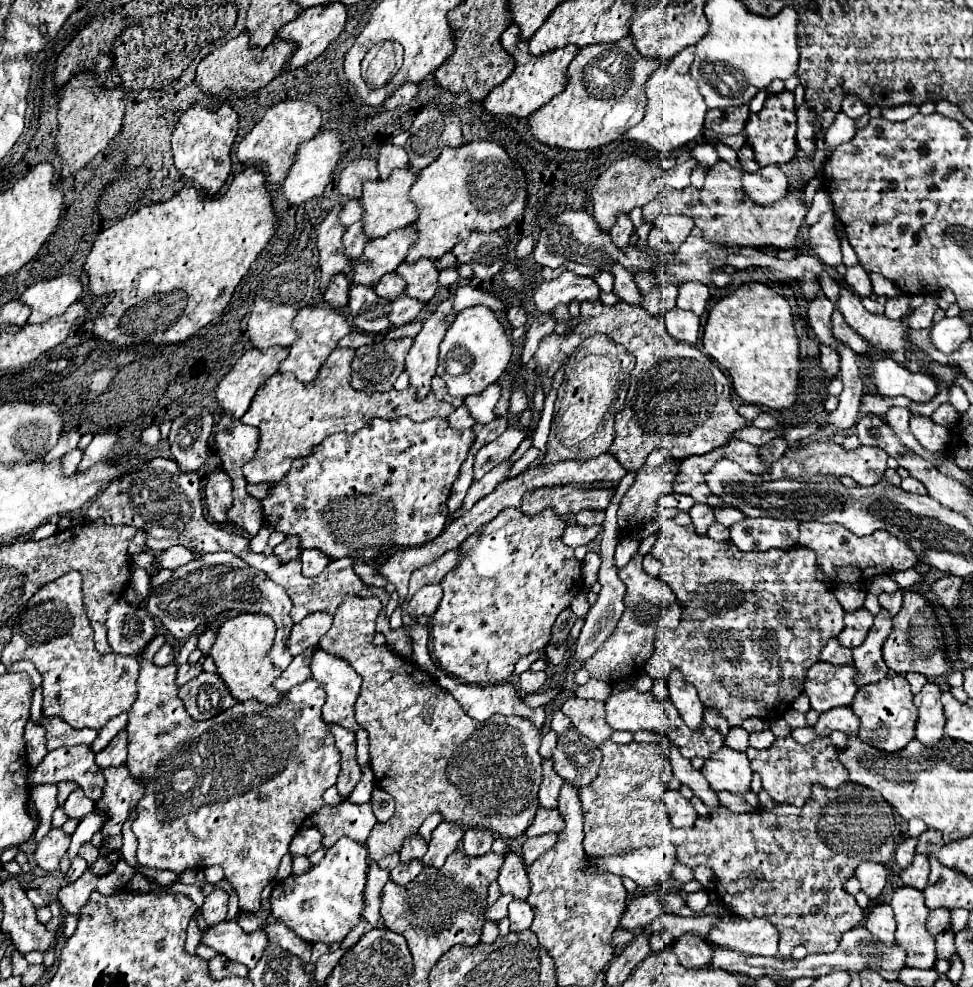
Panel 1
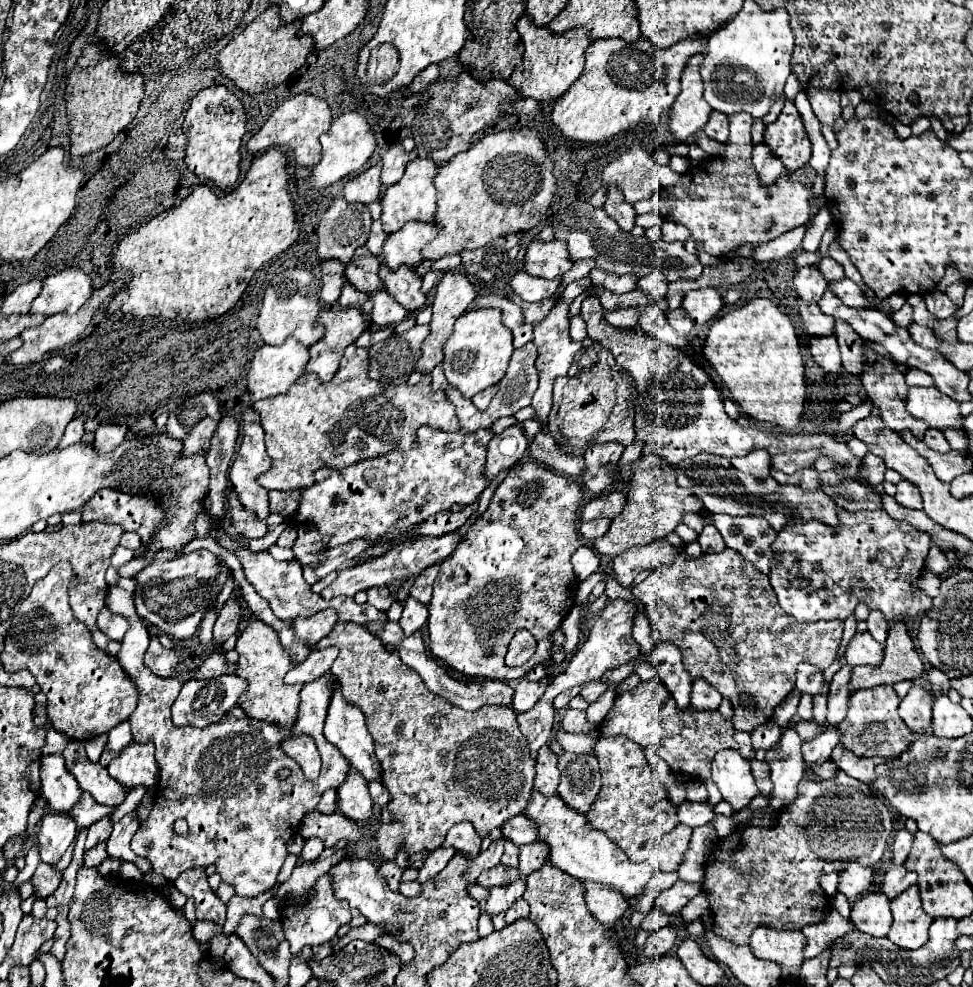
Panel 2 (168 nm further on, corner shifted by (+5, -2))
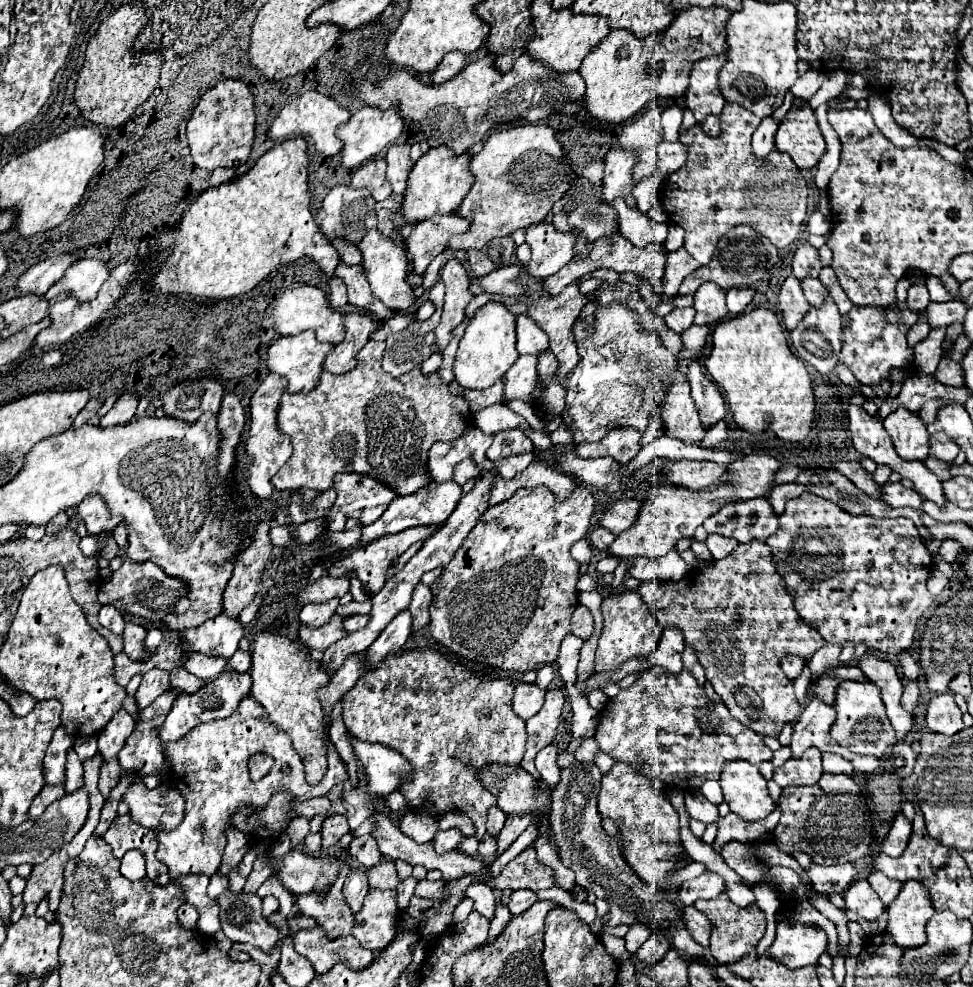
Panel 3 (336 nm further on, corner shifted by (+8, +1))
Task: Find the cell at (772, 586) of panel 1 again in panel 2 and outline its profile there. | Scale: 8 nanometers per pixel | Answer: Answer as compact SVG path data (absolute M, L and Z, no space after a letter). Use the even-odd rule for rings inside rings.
M675 548L675 552L675 564L653 570L639 586L633 588L633 594L645 604L653 626L653 640L667 640L679 646L689 674L693 678L709 680L709 684L715 686L723 698L731 700L735 728L741 732L751 732L769 722L773 710L795 688L795 668L799 662L815 664L819 670L827 670L833 664L843 636L843 622L821 620L799 624L793 616L787 616L779 608L769 576L759 572L749 562L735 560L739 556L729 548L725 548L721 554L701 554L695 560L685 556L685 548Z

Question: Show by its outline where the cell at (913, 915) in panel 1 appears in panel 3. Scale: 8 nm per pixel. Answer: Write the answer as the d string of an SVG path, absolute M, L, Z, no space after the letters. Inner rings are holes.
M906 881L896 901L886 907L886 933L900 947L920 947L926 943L924 927L934 915L926 889L918 881Z

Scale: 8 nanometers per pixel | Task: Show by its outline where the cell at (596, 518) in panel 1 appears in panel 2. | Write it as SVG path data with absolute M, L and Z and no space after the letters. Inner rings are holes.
M591 520L591 522L583 522L579 530L581 530L581 536L587 542L591 542L591 540L595 540L599 536L605 536L607 530L609 530L609 526L611 526L609 520Z

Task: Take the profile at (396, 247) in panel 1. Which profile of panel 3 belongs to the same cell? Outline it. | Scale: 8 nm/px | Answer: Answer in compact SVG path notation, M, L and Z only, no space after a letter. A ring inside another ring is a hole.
M436 215L428 221L416 223L406 239L406 251L410 251L414 271L424 273L430 261L444 251L446 241L456 233L464 233L468 225L468 219L456 215Z

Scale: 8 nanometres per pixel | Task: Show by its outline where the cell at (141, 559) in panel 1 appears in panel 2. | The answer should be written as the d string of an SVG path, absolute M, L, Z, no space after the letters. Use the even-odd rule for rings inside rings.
M117 546L115 552L113 552L111 566L113 566L113 568L119 568L119 566L127 564L131 558L133 558L133 550L127 550L127 548L123 548L123 546Z

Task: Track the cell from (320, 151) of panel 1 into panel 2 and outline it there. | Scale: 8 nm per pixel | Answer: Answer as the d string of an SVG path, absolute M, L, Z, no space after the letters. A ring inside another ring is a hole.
M347 112L347 114L341 114L339 118L335 118L331 124L331 130L327 134L323 134L319 142L323 146L323 160L313 168L313 176L311 176L311 186L317 190L331 186L333 182L337 182L353 172L359 172L377 148L377 138L375 138L373 128L359 112Z

